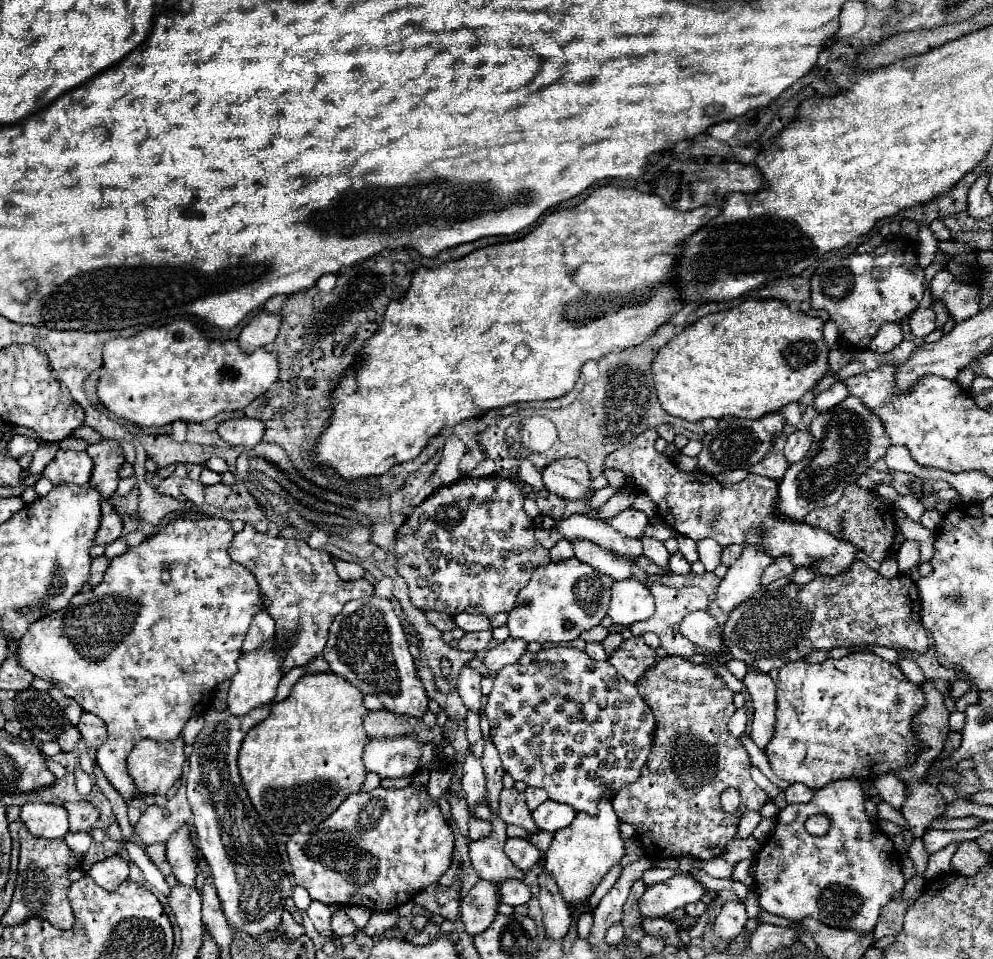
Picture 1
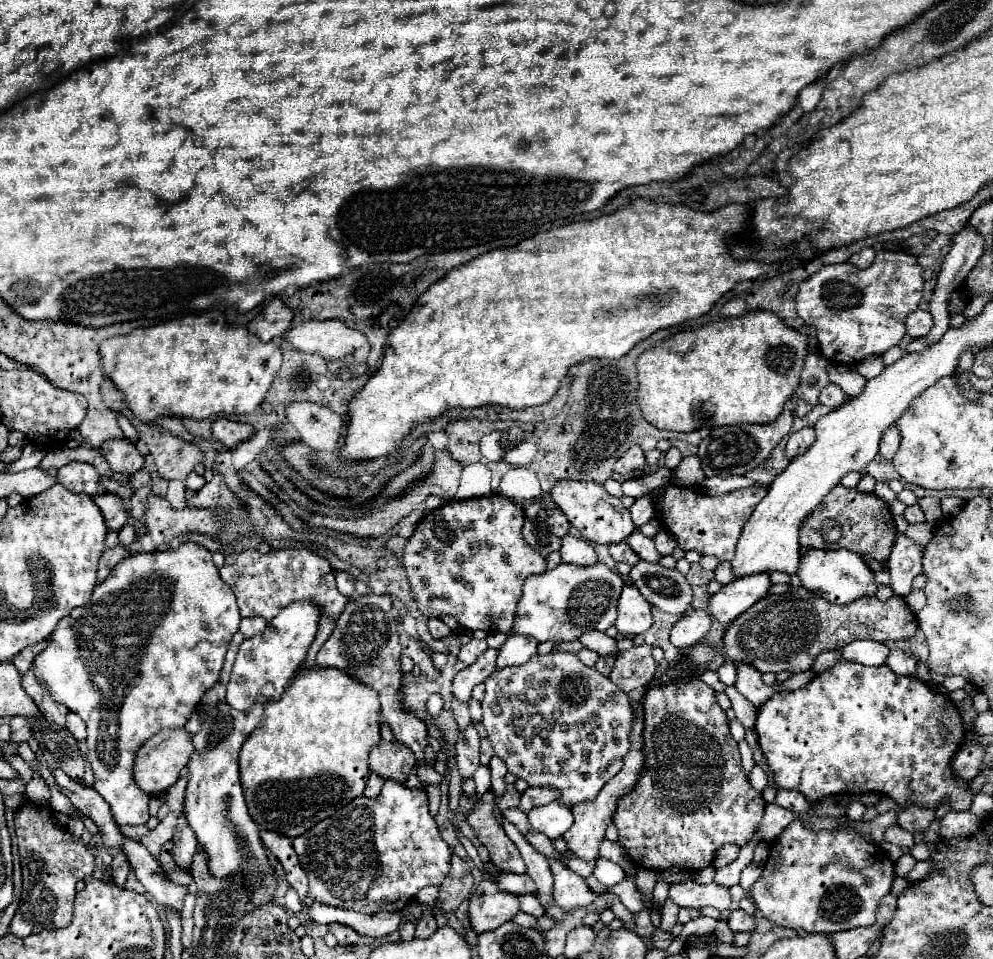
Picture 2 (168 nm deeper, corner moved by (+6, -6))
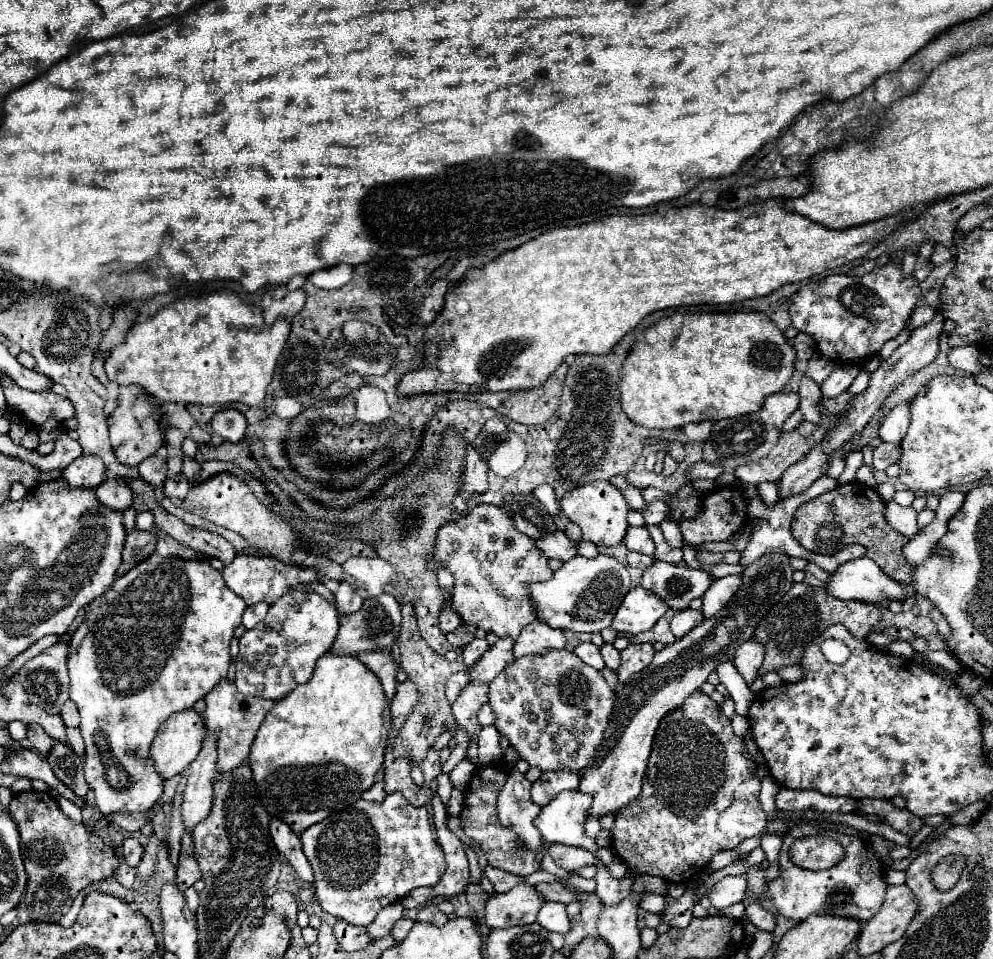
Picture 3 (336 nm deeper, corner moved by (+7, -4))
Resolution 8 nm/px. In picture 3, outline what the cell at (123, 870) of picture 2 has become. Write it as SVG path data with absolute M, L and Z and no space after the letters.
M126 838L124 840L124 844L122 844L122 856L124 856L124 860L130 866L138 866L142 854L144 854L144 848L142 848L142 844L136 838Z

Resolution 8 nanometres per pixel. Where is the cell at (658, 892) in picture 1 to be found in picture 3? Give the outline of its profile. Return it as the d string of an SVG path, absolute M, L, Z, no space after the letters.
M724 876L710 892L708 898L714 908L722 910L746 898L746 876Z

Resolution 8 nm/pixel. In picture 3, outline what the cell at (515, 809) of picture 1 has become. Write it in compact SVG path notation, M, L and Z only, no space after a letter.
M552 844L548 852L556 860L556 864L568 872L574 872L582 866L598 866L598 858L590 850L580 850L580 848L572 848L564 844Z

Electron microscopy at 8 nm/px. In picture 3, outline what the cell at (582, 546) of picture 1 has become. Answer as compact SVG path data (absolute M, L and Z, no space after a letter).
M560 530L540 538L540 540L534 540L536 548L546 556L546 558L558 558L558 560L570 560L574 558L578 552L576 552L576 546L572 540L568 540L568 536Z

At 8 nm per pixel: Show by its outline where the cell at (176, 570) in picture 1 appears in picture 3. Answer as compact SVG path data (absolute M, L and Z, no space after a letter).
M152 554L146 562L140 566L134 566L128 574L120 576L114 580L112 588L96 598L88 606L88 620L84 620L78 630L74 632L70 640L70 654L68 654L68 672L70 672L70 700L76 702L82 722L80 722L80 732L86 744L86 756L84 756L84 776L90 788L96 794L96 804L102 814L114 814L114 812L146 812L150 810L156 802L160 802L162 790L164 790L164 778L160 778L160 772L154 768L154 762L150 758L150 746L152 740L160 728L160 724L174 712L182 712L194 706L196 700L204 698L228 672L230 666L230 640L234 636L234 628L240 626L242 614L246 610L244 600L234 594L222 574L214 570L206 562L194 562L194 560L182 560L182 558L162 558L160 554Z

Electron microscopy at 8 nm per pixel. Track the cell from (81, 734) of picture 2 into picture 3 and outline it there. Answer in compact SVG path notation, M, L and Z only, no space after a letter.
M68 700L68 702L64 704L64 708L62 708L60 716L62 716L62 720L64 720L64 724L66 724L66 726L74 726L74 728L76 728L76 726L80 724L80 714L78 714L76 704L74 704L72 700Z

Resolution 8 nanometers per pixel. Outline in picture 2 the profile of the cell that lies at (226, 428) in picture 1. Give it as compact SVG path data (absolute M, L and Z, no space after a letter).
M219 418L213 422L213 436L225 444L227 448L235 448L243 440L247 440L253 434L251 424L241 424L241 422L231 422L227 418Z

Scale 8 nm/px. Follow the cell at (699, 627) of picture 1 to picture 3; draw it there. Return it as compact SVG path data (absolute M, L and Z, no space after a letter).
M692 608L680 610L680 612L676 612L674 618L670 620L672 634L674 634L676 638L682 638L682 636L688 634L694 626L698 626L702 620L704 620L704 616L702 616L700 610L692 610Z

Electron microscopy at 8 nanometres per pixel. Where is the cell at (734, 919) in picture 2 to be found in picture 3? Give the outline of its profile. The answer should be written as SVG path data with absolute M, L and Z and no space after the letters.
M750 904L746 906L746 916L750 916L750 922L758 928L758 930L768 930L772 932L776 928L776 916L768 910L764 910L758 904Z

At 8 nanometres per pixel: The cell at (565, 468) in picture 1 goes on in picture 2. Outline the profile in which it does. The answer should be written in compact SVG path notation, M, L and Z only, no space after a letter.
M559 480L557 486L551 488L549 496L553 502L563 510L571 526L575 526L583 538L597 542L597 544L613 544L613 542L625 542L629 534L633 534L635 524L631 520L629 510L621 504L619 498L605 492L605 488L597 482L585 482L585 480Z

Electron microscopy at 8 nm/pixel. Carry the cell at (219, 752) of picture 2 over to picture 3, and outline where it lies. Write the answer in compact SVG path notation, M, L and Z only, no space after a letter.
M222 678L220 684L216 684L214 690L210 690L206 696L206 712L204 712L204 724L208 732L214 732L218 736L218 764L216 770L218 774L222 772L232 772L238 764L248 760L250 746L256 738L256 732L266 718L268 710L274 706L274 702L264 698L254 698L254 696L244 696L236 690L236 684L230 682L228 678Z

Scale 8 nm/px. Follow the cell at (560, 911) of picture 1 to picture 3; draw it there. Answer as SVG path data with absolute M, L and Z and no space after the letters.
M510 770L508 780L498 796L498 816L502 826L514 830L530 850L540 850L540 832L534 826L534 818L540 814L540 806L530 796L532 782L526 774Z

